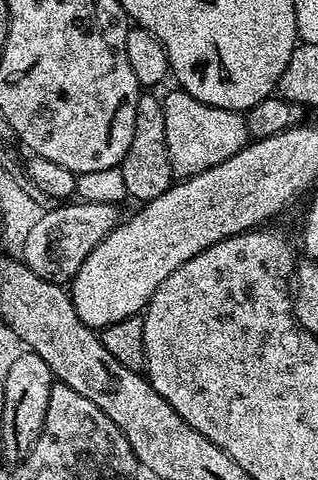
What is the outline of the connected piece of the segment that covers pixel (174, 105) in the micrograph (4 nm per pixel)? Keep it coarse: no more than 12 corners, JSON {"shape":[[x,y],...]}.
{"shape":[[161,97],[172,178],[248,145],[242,112]]}

